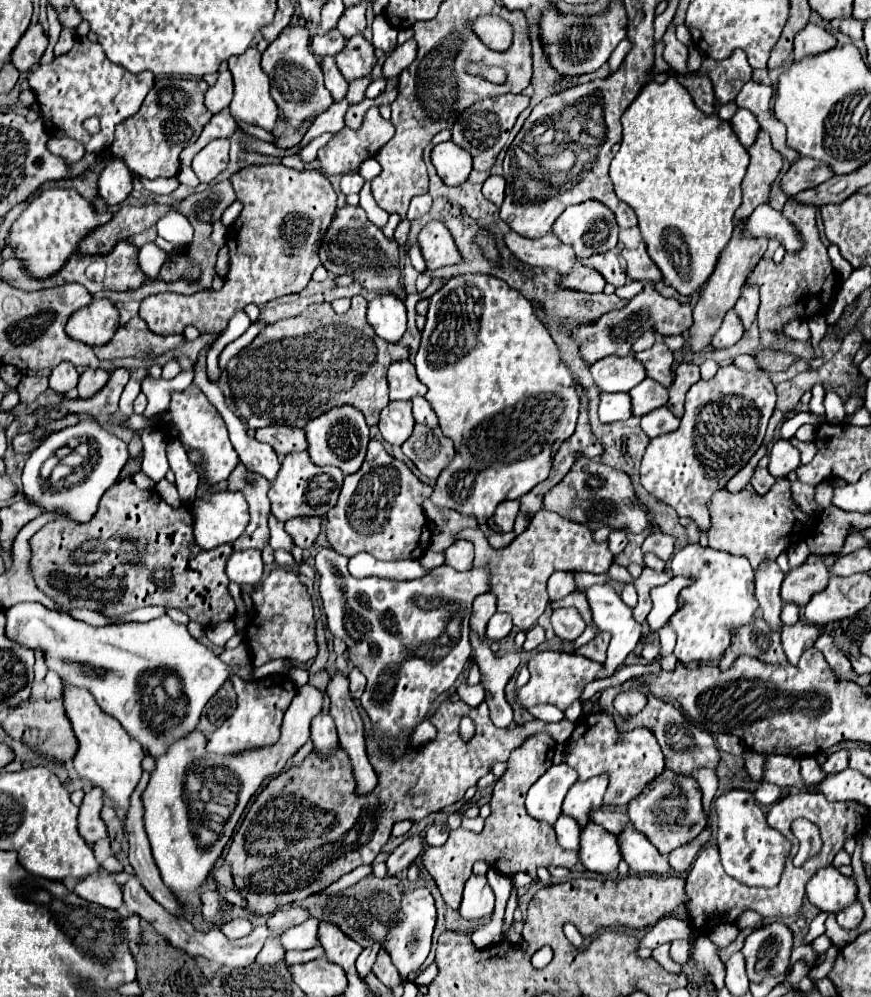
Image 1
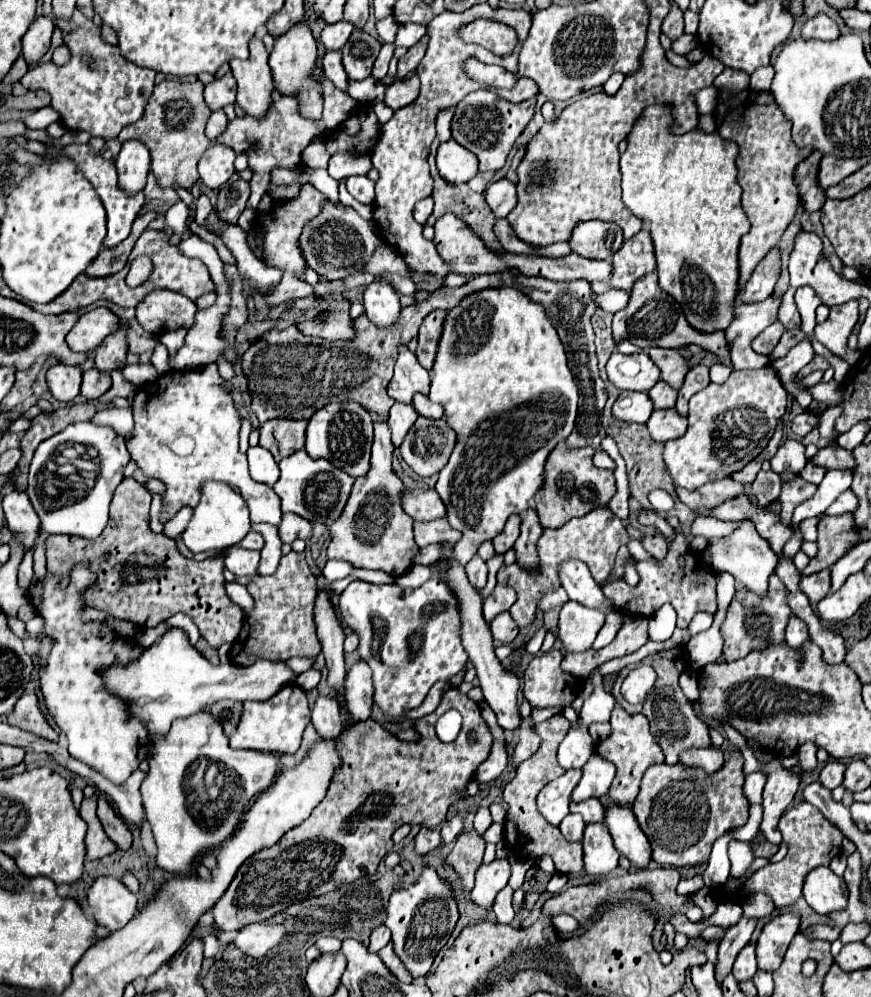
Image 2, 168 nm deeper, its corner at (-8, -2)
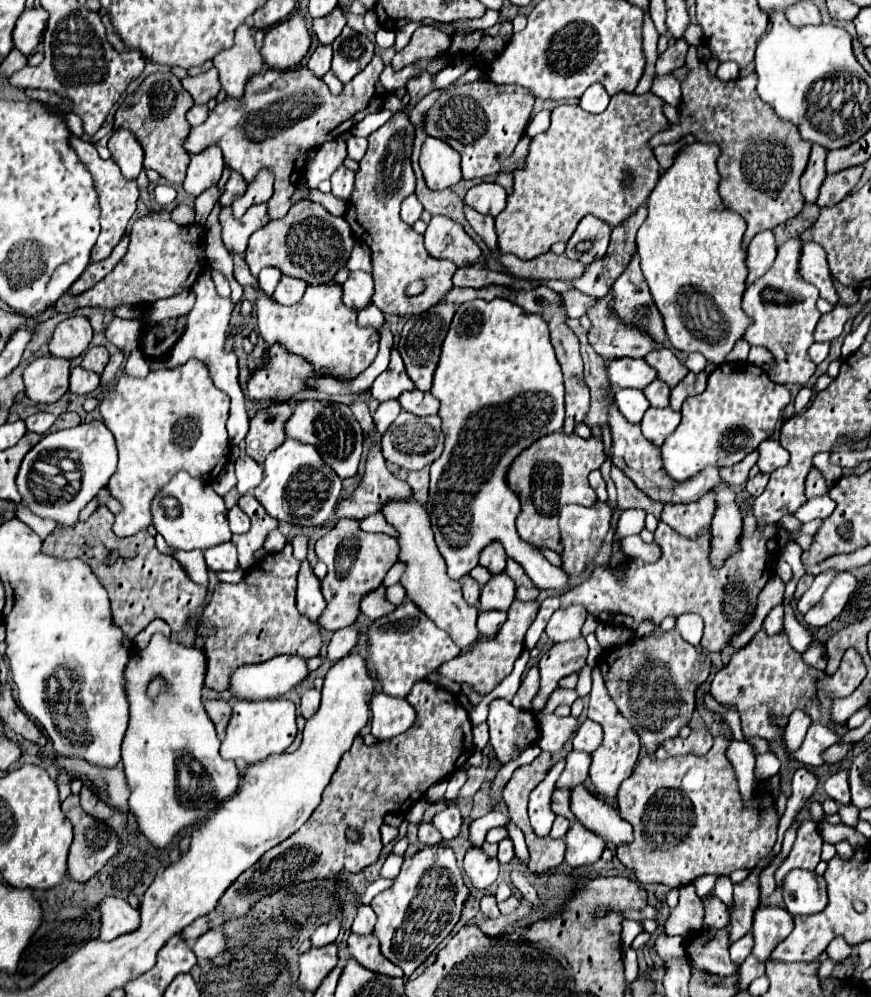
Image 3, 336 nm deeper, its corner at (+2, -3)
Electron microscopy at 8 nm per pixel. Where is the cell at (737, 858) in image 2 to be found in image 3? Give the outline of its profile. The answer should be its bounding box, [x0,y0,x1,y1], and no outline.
[714,876,734,908]

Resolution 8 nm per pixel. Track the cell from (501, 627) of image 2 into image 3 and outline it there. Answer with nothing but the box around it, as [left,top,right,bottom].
[478,610,506,638]

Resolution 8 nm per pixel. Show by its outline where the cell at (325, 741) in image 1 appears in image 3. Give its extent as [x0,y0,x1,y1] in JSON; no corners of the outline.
[302,690,320,720]

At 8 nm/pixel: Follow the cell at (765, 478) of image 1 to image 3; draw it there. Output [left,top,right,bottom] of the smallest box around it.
[746,474,768,498]

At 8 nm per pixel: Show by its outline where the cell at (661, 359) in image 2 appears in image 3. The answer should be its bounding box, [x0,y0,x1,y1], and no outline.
[644,346,688,388]

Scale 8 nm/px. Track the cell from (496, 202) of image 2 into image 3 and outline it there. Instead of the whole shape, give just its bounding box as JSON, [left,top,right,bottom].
[464,182,506,216]

